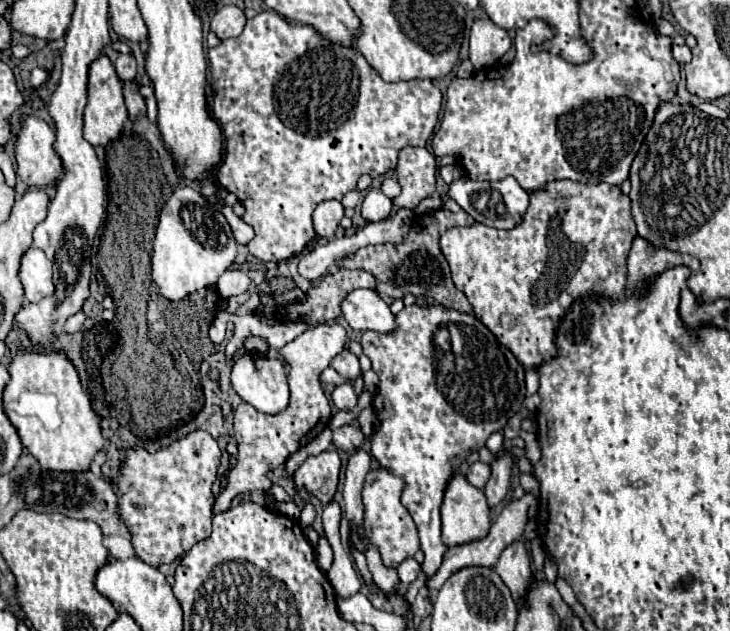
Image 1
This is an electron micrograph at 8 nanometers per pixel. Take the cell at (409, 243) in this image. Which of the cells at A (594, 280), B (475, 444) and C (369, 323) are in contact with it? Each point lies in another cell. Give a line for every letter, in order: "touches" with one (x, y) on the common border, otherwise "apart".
A: touches (450, 271)
B: touches (451, 308)
C: touches (382, 298)

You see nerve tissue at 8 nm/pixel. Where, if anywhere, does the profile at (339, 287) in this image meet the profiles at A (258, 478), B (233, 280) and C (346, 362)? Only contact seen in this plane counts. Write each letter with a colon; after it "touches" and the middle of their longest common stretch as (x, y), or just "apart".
A: touches (325, 323)
B: apart
C: apart

